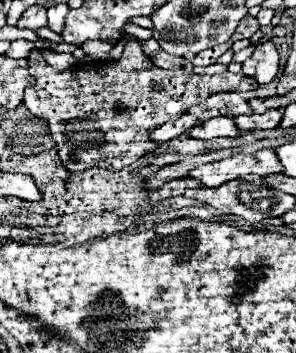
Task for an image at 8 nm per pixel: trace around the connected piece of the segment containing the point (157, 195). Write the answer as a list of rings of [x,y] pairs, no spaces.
[[[172,179],[168,181],[166,185],[162,185],[160,189],[154,189],[148,193],[148,199],[150,201],[162,201],[162,199],[168,199],[168,197],[174,197],[174,195],[182,195],[186,187],[202,187],[198,181],[194,179]]]

